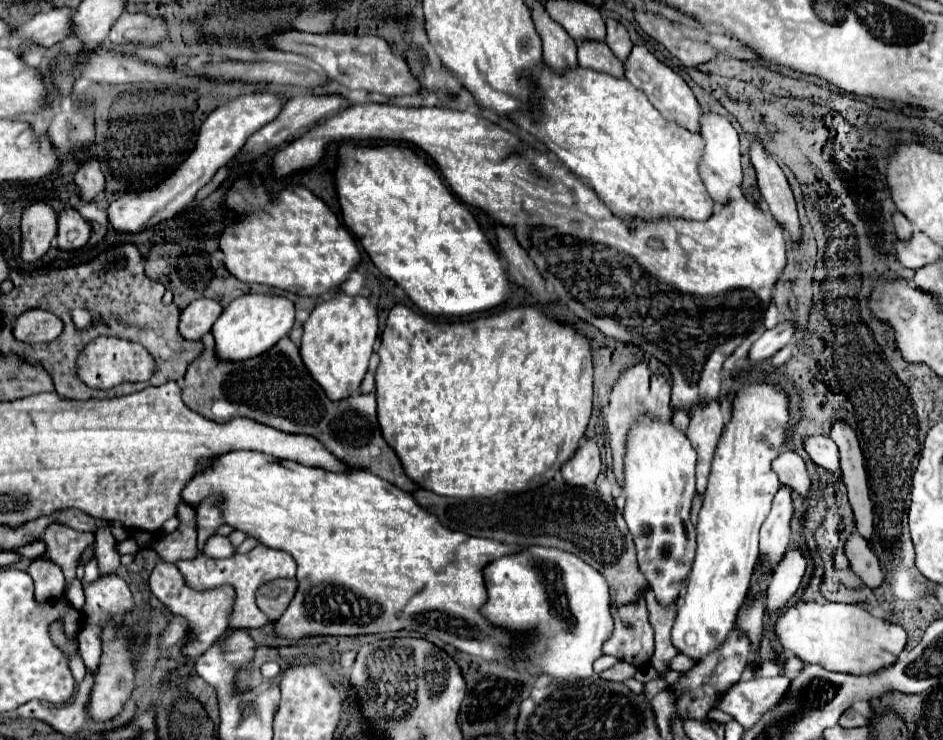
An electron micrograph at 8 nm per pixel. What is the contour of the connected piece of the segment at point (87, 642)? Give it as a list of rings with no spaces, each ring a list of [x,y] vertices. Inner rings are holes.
[[[84,625],[77,637],[80,656],[86,664],[86,668],[90,668],[90,672],[95,672],[98,669],[102,653],[100,634],[101,630],[97,626]]]

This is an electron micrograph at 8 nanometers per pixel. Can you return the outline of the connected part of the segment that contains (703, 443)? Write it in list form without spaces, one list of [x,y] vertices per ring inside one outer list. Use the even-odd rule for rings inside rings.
[[[710,402],[706,408],[696,408],[690,418],[686,436],[698,454],[696,482],[698,482],[700,494],[706,492],[708,476],[710,476],[710,468],[712,468],[712,456],[716,452],[716,444],[722,434],[722,428],[724,428],[724,424],[722,424],[722,414],[720,414],[718,402]]]

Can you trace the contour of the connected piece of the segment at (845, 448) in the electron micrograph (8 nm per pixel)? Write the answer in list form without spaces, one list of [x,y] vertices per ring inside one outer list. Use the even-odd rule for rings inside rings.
[[[838,420],[836,424],[832,424],[830,438],[836,442],[840,450],[840,474],[842,474],[842,482],[848,488],[848,498],[854,510],[856,528],[864,538],[870,538],[874,514],[872,514],[872,502],[870,502],[868,480],[864,470],[864,454],[860,450],[858,436],[848,422]]]

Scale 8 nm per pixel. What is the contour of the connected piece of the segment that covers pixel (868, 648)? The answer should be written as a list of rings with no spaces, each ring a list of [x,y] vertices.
[[[798,602],[778,614],[774,634],[780,646],[806,664],[818,664],[830,672],[872,674],[898,660],[906,644],[906,632],[884,618],[874,618],[858,604]]]

